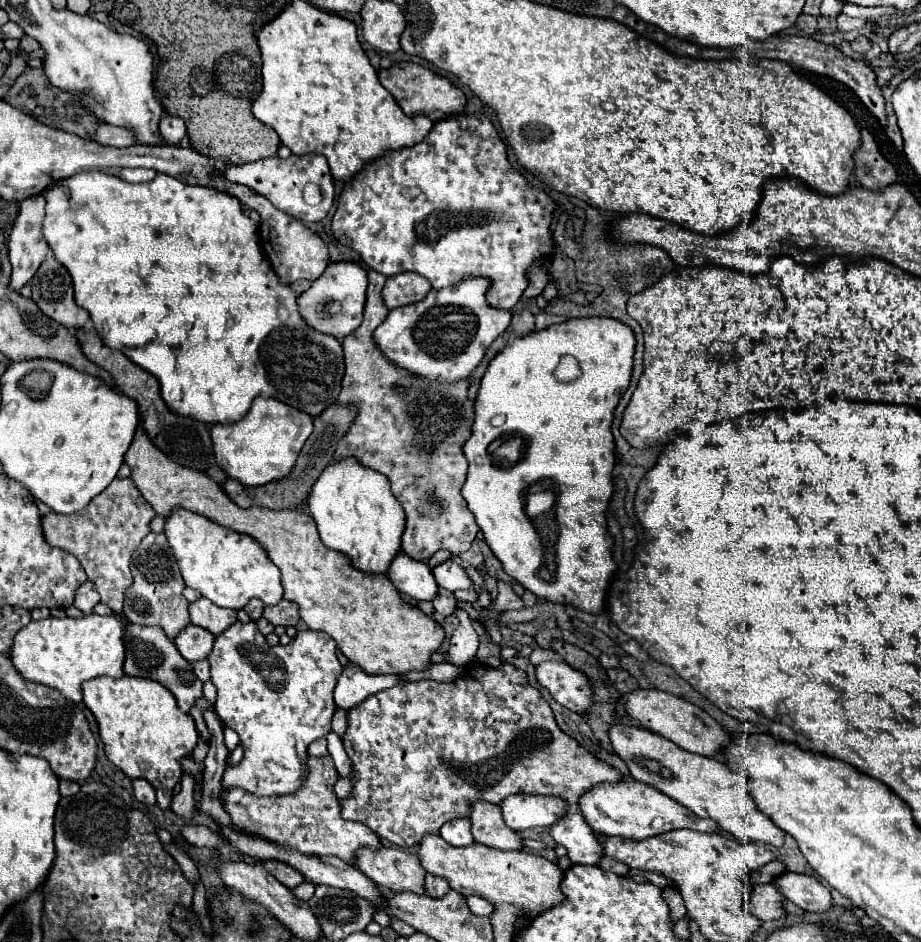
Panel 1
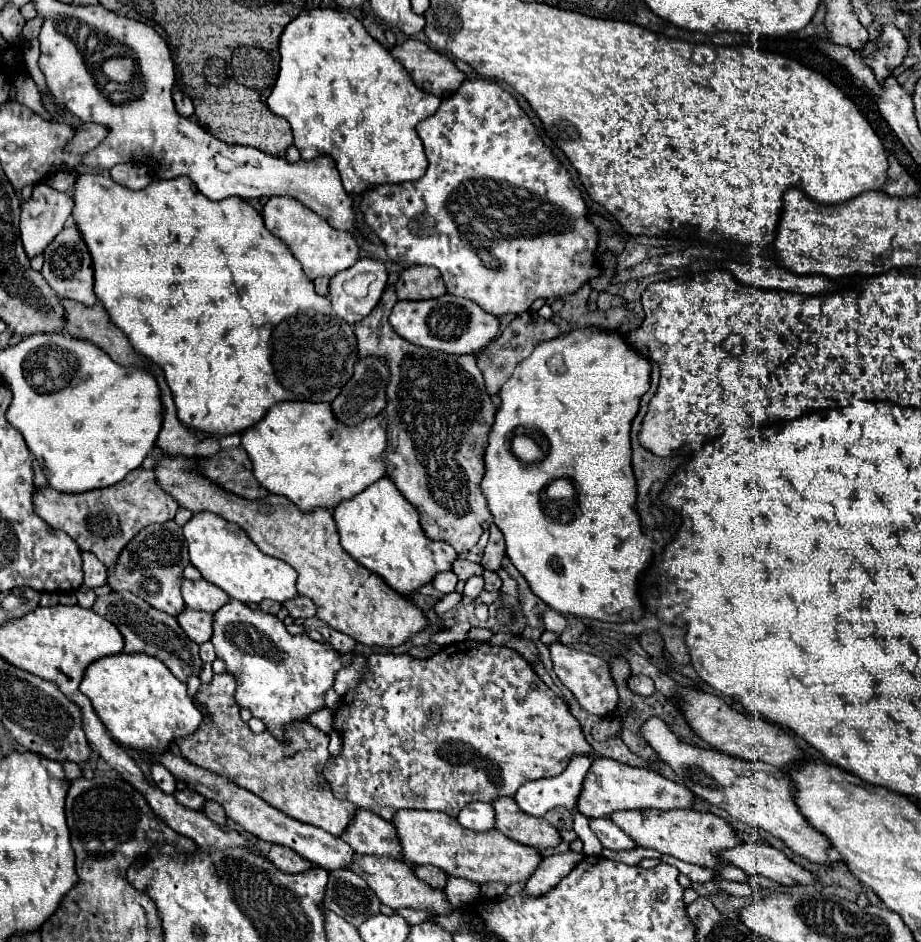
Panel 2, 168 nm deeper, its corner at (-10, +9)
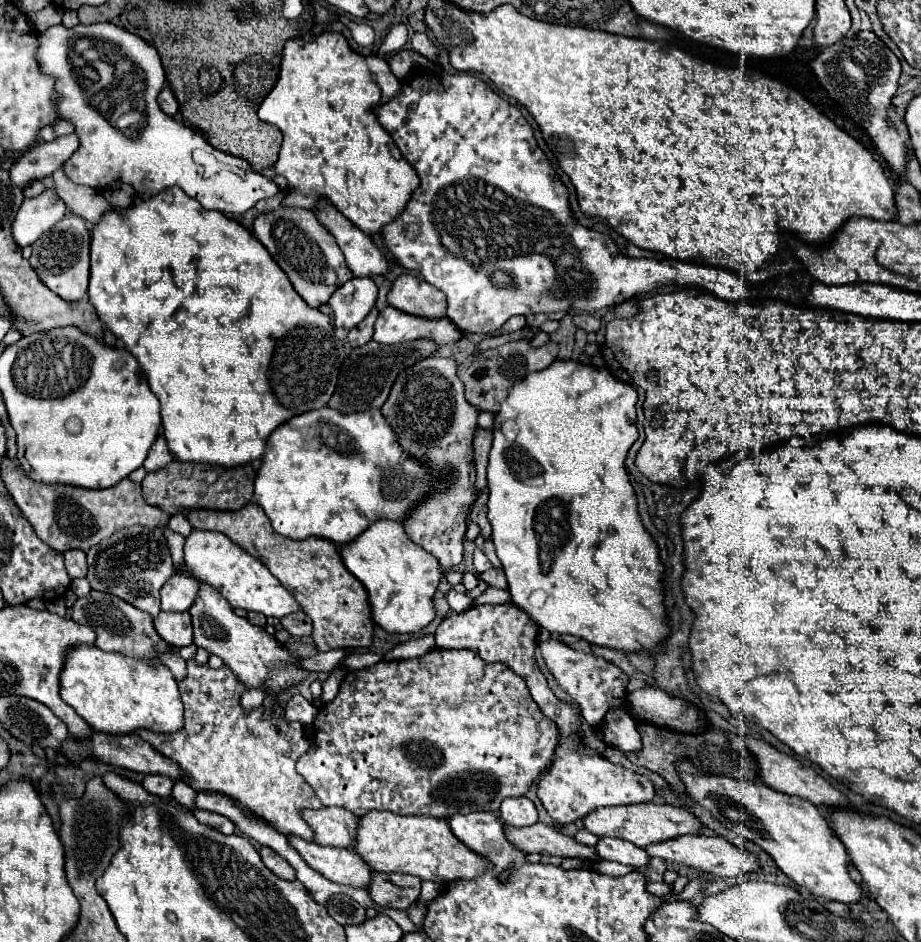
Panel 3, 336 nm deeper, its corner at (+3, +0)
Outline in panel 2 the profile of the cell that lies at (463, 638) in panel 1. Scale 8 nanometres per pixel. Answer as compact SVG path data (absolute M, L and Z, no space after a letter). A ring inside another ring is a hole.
M471 577L471 579L465 583L463 595L469 597L469 599L477 599L481 591L483 591L483 577Z

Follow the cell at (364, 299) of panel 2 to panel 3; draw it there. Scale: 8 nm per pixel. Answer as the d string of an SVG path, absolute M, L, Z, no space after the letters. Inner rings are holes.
M352 278L342 288L338 288L338 292L334 292L328 302L334 310L336 328L350 330L360 324L374 308L376 294L378 288L372 278Z

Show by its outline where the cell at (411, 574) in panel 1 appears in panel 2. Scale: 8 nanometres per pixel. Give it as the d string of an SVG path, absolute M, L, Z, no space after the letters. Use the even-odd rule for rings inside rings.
M443 571L443 573L439 573L439 575L435 575L435 579L433 579L433 587L439 591L439 593L451 593L453 589L455 589L455 585L457 585L457 575L453 573L453 571Z

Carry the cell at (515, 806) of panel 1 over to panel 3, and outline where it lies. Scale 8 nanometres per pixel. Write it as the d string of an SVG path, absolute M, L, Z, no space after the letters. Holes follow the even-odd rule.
M526 796L522 798L506 798L500 808L500 818L504 824L510 826L532 826L538 820L538 810L532 800Z

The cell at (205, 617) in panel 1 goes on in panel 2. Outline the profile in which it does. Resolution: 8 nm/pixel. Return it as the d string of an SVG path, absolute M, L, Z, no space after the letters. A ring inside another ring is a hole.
M183 579L181 593L183 593L185 605L195 611L215 613L215 611L219 611L219 607L227 605L227 601L229 601L229 595L225 591L221 591L219 587L211 585L205 579L199 579L199 581Z

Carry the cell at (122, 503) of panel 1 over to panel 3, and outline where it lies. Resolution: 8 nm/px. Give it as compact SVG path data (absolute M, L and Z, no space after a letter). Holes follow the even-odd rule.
M4 456L2 480L22 516L34 526L38 538L58 552L66 552L70 548L80 548L86 552L90 546L96 546L100 540L112 536L120 528L132 524L156 528L168 520L168 516L160 508L144 502L140 494L140 484L134 484L128 478L120 480L114 488L104 488L102 492L86 492L86 488L66 488L66 484L34 484L34 480L30 480L14 460Z

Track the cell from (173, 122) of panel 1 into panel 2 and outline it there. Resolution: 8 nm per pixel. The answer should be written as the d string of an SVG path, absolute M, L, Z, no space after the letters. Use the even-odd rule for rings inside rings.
M177 91L173 95L173 99L175 99L175 107L177 107L179 115L183 115L183 117L191 117L193 115L193 103L191 103L191 99L187 95L183 95L181 91Z

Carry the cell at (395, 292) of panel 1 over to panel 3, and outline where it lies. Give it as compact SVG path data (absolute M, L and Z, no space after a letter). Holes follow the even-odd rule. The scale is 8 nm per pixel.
M408 274L394 282L388 292L388 304L420 318L434 320L446 316L446 296L428 282L420 282Z

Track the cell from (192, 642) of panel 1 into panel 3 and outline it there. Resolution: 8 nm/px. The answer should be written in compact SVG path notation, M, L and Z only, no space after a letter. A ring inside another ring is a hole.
M160 612L154 618L154 628L174 648L188 646L192 642L192 620L188 612Z

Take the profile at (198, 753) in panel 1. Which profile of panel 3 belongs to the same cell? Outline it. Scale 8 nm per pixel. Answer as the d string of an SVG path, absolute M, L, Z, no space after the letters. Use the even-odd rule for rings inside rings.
M174 648L170 652L164 652L160 656L160 660L170 668L170 672L174 674L176 680L182 680L184 678L184 674L186 674L186 660L178 654L178 648Z

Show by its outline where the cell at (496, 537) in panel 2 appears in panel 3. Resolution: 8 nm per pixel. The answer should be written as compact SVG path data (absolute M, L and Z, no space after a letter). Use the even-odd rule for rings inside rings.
M484 488L478 496L478 500L472 504L472 512L470 512L470 520L476 522L480 528L482 528L482 536L484 538L490 538L490 532L492 532L492 526L486 518L486 502L488 502L488 488Z

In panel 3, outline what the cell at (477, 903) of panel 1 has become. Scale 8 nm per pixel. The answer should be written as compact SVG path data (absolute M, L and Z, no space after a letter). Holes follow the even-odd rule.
M422 882L422 892L420 892L420 896L418 896L418 902L428 904L428 902L434 900L438 894L442 894L442 890L444 890L444 886L440 886L440 884L434 884L434 882Z

